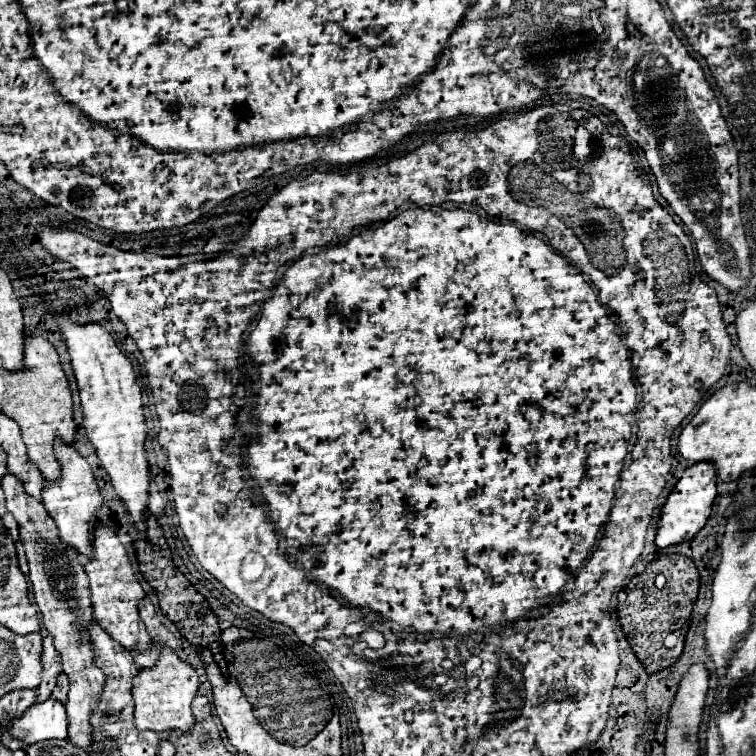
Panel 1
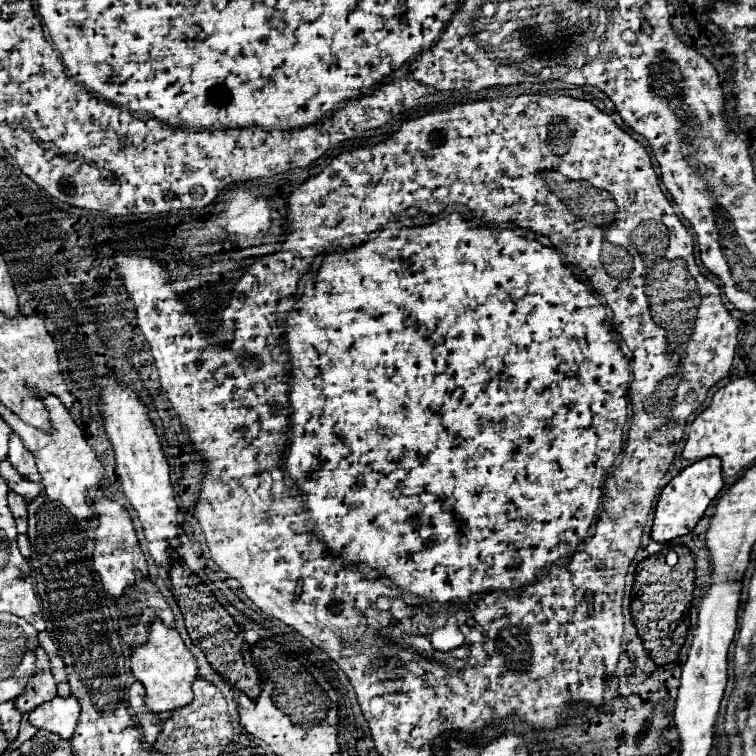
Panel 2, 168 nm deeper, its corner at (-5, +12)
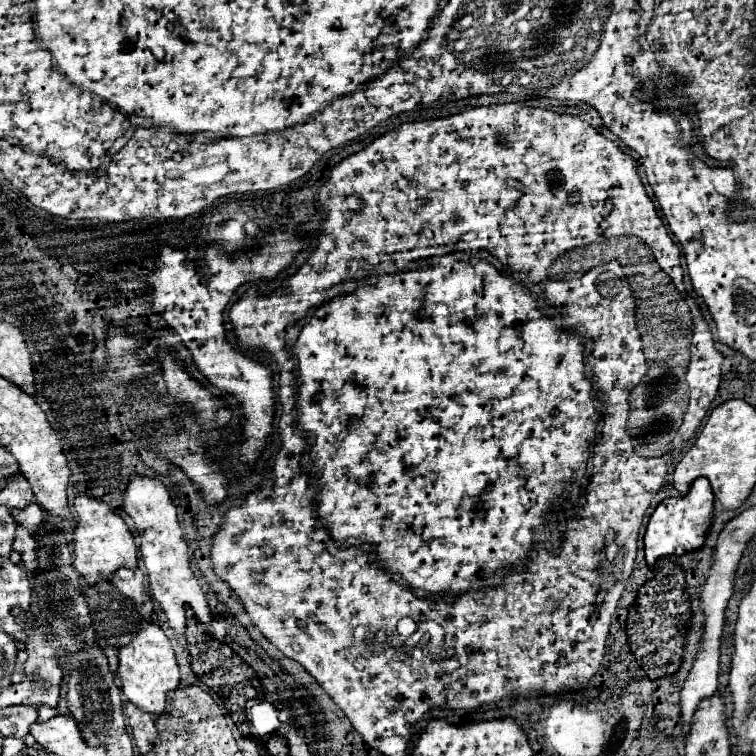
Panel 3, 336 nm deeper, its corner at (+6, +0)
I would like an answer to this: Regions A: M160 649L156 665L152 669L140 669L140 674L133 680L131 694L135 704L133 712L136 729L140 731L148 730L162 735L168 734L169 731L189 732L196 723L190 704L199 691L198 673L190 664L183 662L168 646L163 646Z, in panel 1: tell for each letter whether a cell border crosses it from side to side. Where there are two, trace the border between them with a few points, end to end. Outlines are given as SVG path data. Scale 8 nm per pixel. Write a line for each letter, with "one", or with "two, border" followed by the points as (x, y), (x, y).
A: one

